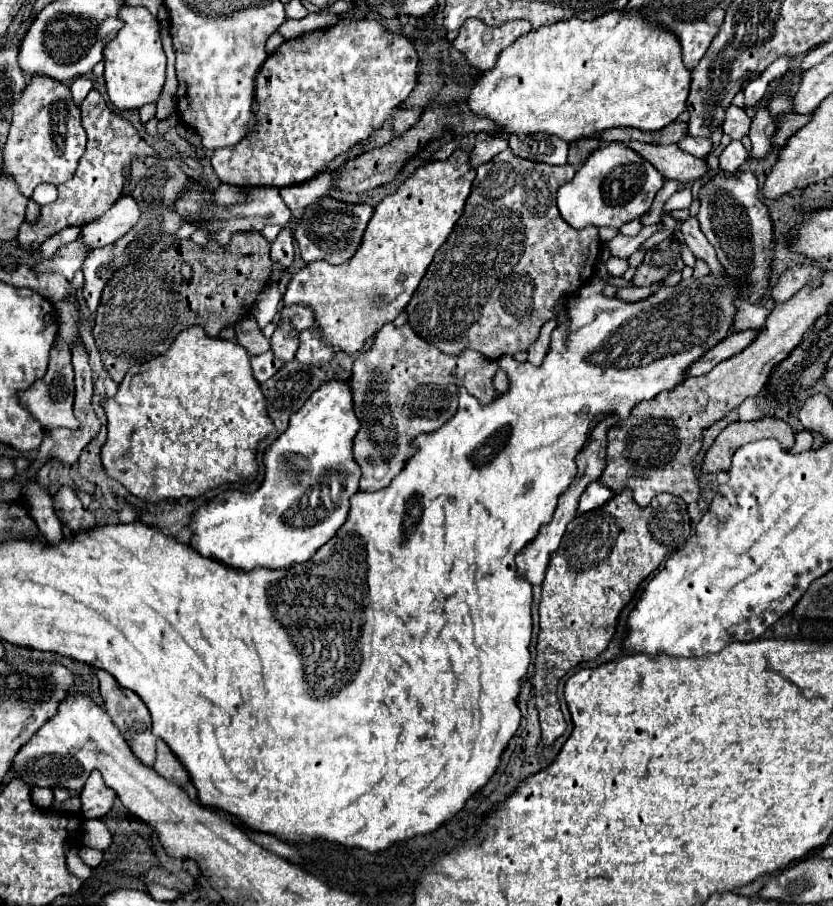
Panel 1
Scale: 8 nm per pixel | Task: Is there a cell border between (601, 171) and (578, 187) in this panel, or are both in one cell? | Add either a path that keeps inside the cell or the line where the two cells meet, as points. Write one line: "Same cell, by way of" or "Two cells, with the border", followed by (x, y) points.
Same cell, by way of (585, 172)

